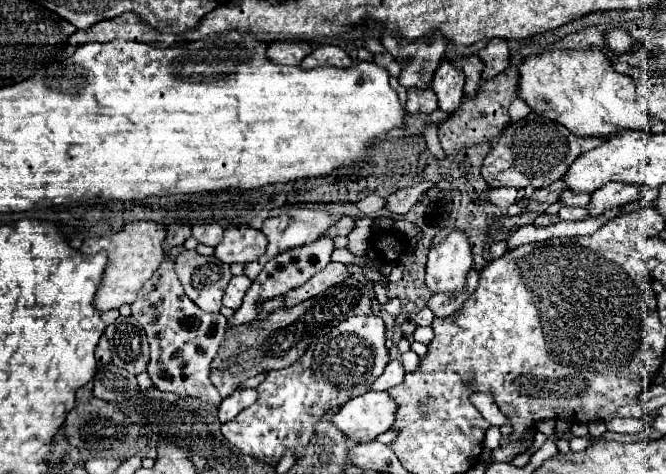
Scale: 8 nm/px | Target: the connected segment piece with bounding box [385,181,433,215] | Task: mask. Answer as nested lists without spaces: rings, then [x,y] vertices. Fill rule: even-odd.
[[[423,181],[423,183],[411,185],[411,187],[407,187],[407,189],[401,189],[401,191],[397,191],[397,193],[393,193],[393,195],[387,197],[385,207],[387,207],[391,213],[405,215],[405,213],[417,203],[417,199],[419,199],[427,189],[431,189],[431,187],[433,187],[433,183]]]

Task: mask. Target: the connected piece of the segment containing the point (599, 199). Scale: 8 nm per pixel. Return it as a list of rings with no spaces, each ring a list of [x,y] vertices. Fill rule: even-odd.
[[[607,183],[607,187],[601,187],[591,195],[591,201],[587,205],[589,217],[599,217],[609,209],[623,207],[637,199],[639,199],[639,187],[627,187],[623,183]]]

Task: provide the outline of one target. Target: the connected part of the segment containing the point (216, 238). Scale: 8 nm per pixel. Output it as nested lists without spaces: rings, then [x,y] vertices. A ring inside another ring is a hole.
[[[217,223],[199,225],[199,227],[193,227],[193,237],[199,243],[205,243],[209,247],[217,247],[223,241],[223,227],[219,227]]]

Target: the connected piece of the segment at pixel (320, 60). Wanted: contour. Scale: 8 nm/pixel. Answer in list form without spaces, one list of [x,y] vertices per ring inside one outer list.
[[[323,45],[305,57],[301,61],[301,67],[303,69],[315,69],[315,67],[323,67],[323,65],[333,65],[333,67],[345,69],[345,67],[351,67],[351,63],[353,63],[351,57],[341,47]]]

